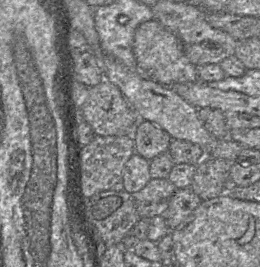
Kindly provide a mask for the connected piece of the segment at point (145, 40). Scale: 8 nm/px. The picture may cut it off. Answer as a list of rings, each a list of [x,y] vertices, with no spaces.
[[[155,19],[140,24],[135,30],[133,53],[137,69],[162,85],[172,86],[198,80],[196,66],[185,56],[180,39]]]

